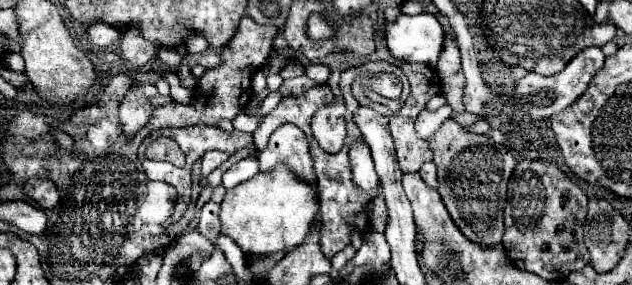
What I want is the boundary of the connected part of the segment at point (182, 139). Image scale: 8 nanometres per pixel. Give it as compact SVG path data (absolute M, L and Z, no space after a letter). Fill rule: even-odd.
M197 123L193 127L181 127L181 129L161 129L159 135L165 135L177 141L181 151L185 153L185 167L189 167L189 172L193 163L209 149L219 149L232 155L241 148L253 145L251 133L243 133L243 131L225 133L205 123Z

